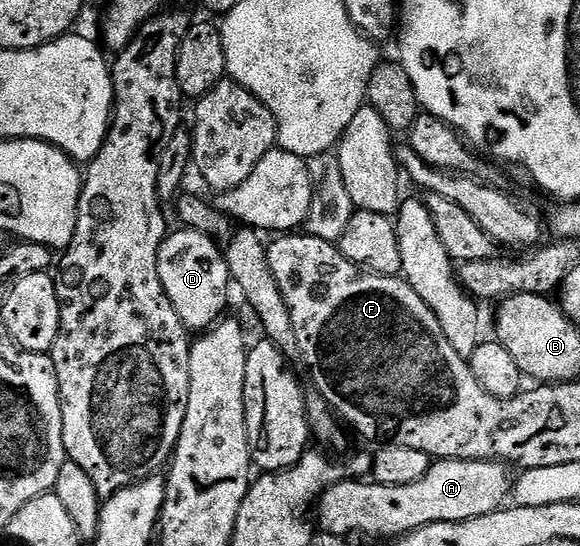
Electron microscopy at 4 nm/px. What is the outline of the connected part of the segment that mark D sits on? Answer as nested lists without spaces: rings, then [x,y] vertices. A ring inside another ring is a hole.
[[[179,228],[168,233],[158,252],[158,273],[166,296],[188,331],[210,329],[223,315],[229,302],[231,279],[223,251],[212,237],[191,229]]]

